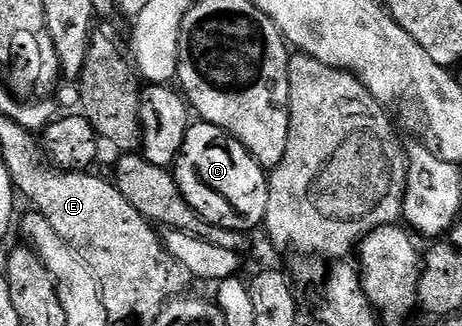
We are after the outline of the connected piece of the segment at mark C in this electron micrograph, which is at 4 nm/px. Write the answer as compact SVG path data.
M196 120L187 129L185 143L181 147L178 159L173 166L175 182L181 187L181 195L209 223L217 227L232 229L238 233L250 234L251 229L255 229L264 224L267 219L267 182L268 174L262 165L257 163L255 156L250 153L242 143L224 131L221 127L210 125L208 121Z

